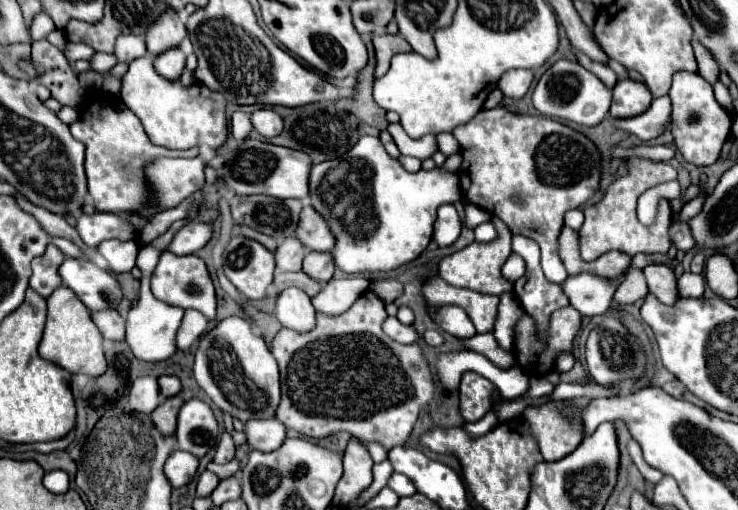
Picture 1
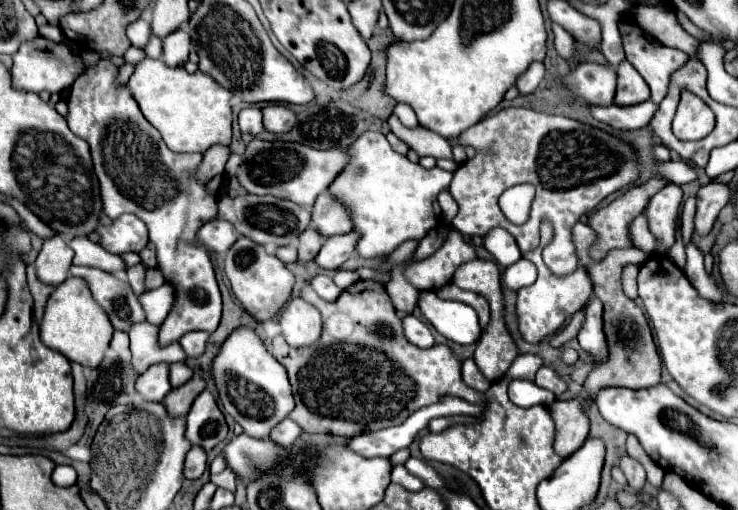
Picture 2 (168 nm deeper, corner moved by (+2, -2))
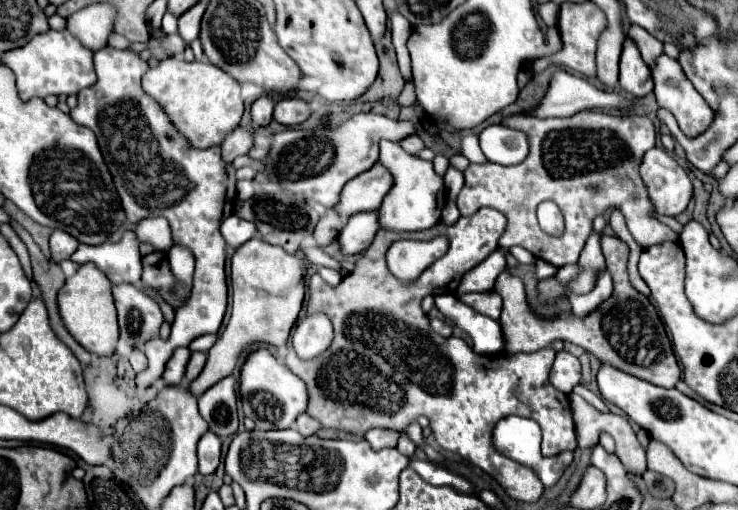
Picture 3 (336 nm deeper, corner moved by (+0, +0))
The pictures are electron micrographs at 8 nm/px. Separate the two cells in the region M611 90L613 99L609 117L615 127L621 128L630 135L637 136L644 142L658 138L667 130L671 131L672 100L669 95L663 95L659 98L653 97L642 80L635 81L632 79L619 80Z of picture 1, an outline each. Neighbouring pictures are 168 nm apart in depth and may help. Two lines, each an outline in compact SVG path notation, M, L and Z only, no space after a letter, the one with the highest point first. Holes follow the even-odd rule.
M619 80L611 89L612 105L609 110L611 119L625 119L639 116L648 110L653 96L642 80Z
M669 95L653 97L652 104L643 114L633 118L612 119L612 123L644 142L658 138L667 130L671 131L672 100Z

